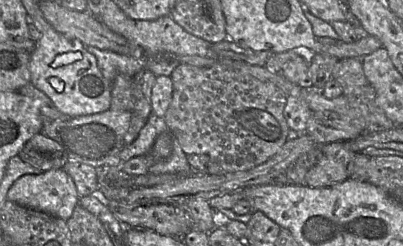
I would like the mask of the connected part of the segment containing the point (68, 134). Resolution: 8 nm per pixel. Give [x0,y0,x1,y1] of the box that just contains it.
[41,110,168,197]

